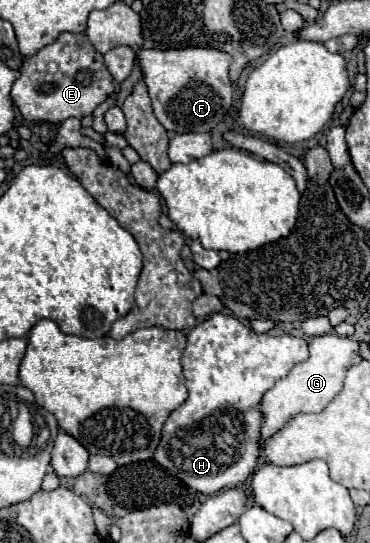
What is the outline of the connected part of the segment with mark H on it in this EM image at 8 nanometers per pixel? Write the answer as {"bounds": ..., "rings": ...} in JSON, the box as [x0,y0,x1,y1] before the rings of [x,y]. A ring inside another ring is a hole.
{"bounds":[155,314,307,494],"rings":[[[211,314],[201,324],[197,324],[187,334],[187,348],[183,352],[181,364],[185,374],[185,384],[189,390],[189,398],[167,418],[163,426],[163,438],[155,452],[155,460],[177,474],[189,488],[201,494],[217,494],[223,488],[233,488],[239,482],[245,482],[251,472],[257,468],[257,460],[261,454],[259,448],[259,424],[261,414],[257,404],[261,396],[287,372],[307,360],[307,342],[295,336],[269,336],[257,334],[249,330],[239,318],[231,314]]]}

